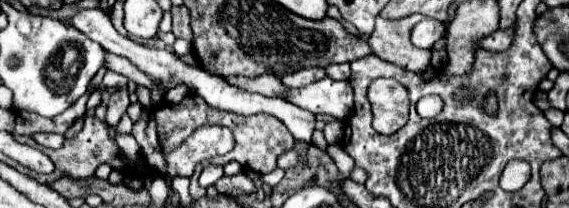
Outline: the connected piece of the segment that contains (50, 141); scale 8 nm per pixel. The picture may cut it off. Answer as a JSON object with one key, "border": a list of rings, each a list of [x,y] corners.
{"border":[[[37,133],[33,135],[33,139],[39,143],[39,145],[45,145],[45,147],[51,147],[51,149],[59,149],[65,141],[63,135],[45,135],[45,133]]]}

